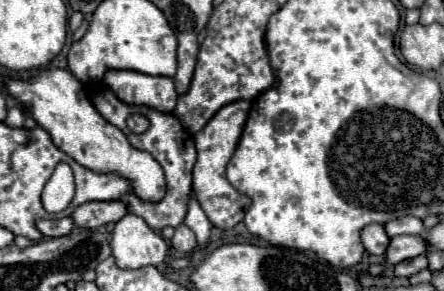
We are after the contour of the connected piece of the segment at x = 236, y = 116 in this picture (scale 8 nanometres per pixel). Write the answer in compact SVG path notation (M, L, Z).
M245 100L231 102L231 104L223 106L207 122L207 126L195 134L197 164L193 168L193 192L195 192L195 198L201 204L203 212L211 220L211 224L221 230L227 230L227 228L233 228L235 224L239 224L243 220L247 208L251 206L251 200L247 196L239 194L225 178L225 168L237 148L239 136L243 132L245 120L247 120L247 112L249 112L249 102L245 102Z

